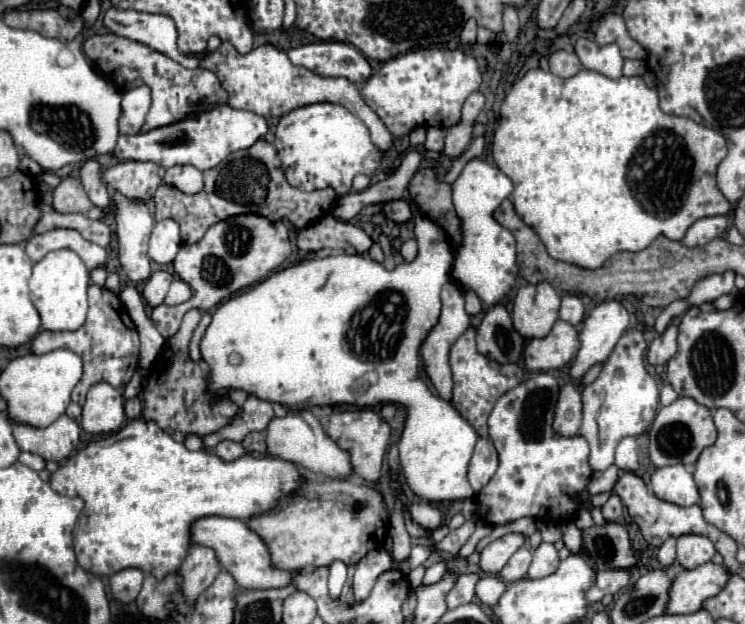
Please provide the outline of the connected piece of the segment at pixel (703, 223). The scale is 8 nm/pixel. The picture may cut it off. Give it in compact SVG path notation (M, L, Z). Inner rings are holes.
M709 216L709 218L701 218L697 220L685 234L683 242L687 246L705 246L707 242L711 242L713 238L723 236L727 230L727 218L725 216Z

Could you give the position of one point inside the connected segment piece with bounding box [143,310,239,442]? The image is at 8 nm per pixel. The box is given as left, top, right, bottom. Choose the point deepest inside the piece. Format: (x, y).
(175, 396)

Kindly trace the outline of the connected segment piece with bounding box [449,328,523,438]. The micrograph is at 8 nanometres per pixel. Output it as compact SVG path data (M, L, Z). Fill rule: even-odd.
M467 328L461 338L453 344L449 354L449 364L453 370L453 400L451 404L457 408L457 412L477 430L481 438L487 438L487 418L493 410L497 398L505 392L509 392L513 386L517 386L523 378L523 370L517 364L511 366L499 366L497 362L485 358L475 348L475 328Z

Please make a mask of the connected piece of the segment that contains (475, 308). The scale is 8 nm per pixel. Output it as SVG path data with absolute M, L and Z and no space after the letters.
M467 292L465 294L465 300L467 300L467 304L465 304L465 310L467 310L467 314L469 316L477 316L479 312L481 312L481 300L477 298L477 294L475 292Z

